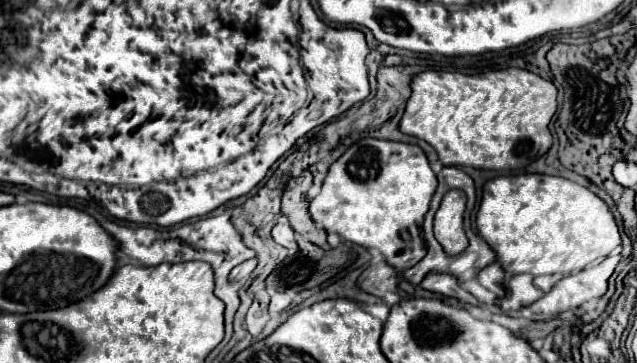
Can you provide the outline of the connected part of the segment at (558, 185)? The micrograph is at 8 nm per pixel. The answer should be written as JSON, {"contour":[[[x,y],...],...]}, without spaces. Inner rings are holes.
{"contour":[[[509,174],[487,180],[477,212],[477,232],[497,254],[497,262],[507,274],[571,274],[609,256],[621,244],[613,214],[599,196],[571,180],[547,174]]]}

